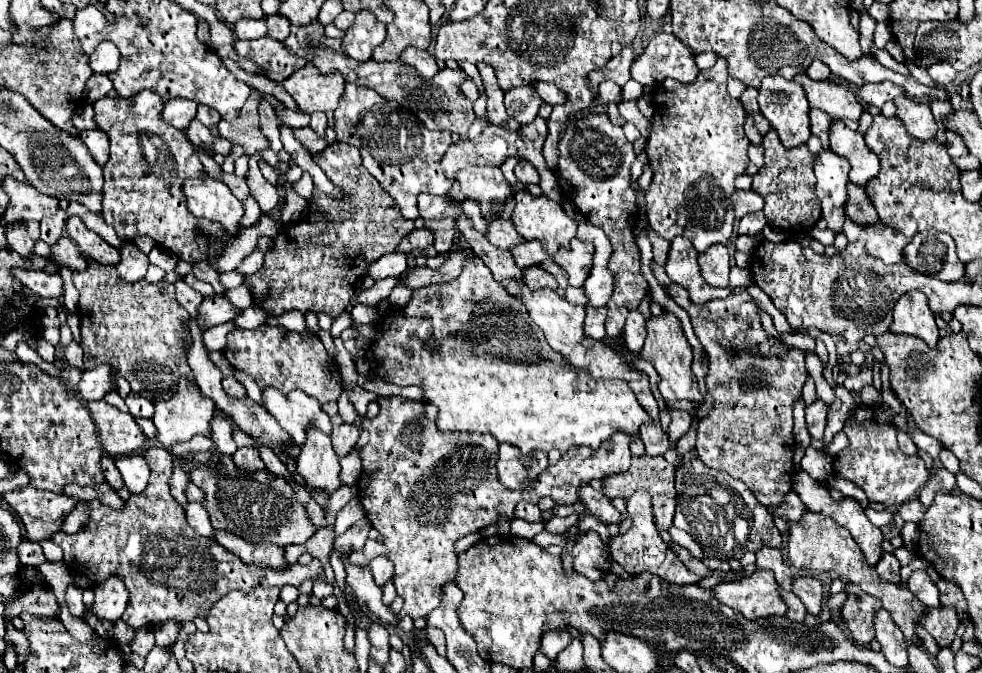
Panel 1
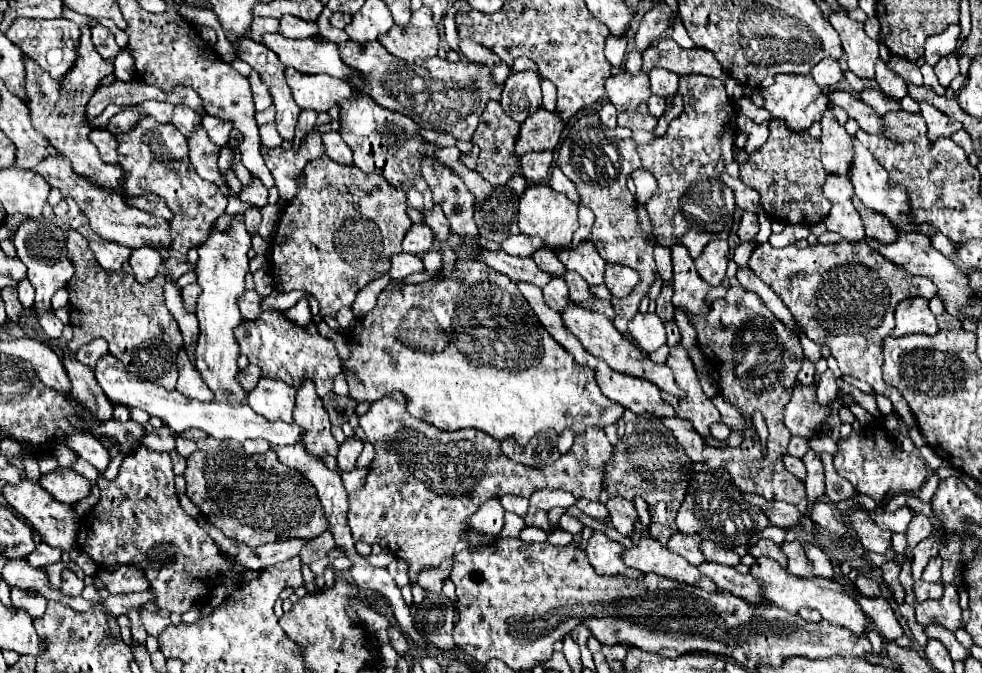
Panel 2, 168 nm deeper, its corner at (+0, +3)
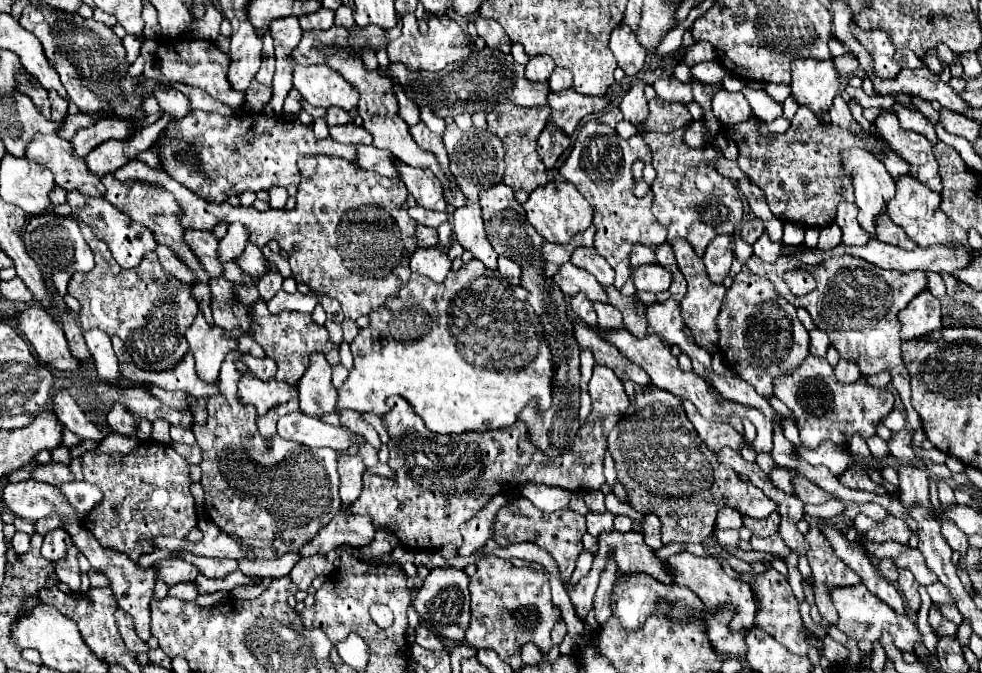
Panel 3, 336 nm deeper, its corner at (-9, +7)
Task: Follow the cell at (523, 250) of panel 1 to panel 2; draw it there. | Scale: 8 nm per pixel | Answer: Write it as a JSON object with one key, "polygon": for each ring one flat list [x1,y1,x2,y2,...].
{"polygon":[[537,251,537,255,533,255,533,261,537,263,537,267,549,275,563,275,567,269,565,265,557,259,557,255,553,251]]}

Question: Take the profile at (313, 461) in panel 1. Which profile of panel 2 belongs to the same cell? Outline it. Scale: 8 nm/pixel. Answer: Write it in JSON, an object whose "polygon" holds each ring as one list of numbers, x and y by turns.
{"polygon":[[305,379,297,389,293,419,297,421,297,425,305,427,305,447,311,455,337,455,339,445,331,435,329,413,309,379]]}

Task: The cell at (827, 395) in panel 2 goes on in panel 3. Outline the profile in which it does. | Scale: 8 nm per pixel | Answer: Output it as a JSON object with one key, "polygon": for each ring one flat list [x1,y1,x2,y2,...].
{"polygon":[[840,359,840,363,834,367,834,375,840,383,852,383,856,377,860,377,860,371,854,363,848,363,846,359]]}

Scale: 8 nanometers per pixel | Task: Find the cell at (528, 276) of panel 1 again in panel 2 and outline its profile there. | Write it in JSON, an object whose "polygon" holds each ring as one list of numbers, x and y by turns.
{"polygon":[[551,279,545,287,543,287,543,297,545,297,545,303,563,313,567,303,569,303,569,289,567,289,567,283,563,279]]}

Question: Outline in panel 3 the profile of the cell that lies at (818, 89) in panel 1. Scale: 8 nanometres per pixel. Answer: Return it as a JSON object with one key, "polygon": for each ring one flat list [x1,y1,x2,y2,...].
{"polygon":[[882,111,878,119,874,121,878,133,890,143,890,147,910,163,910,175,914,175,920,183,930,187,932,191,940,193,940,175,938,175,938,163,932,155,930,141,914,131,902,129,898,117,892,111]]}

